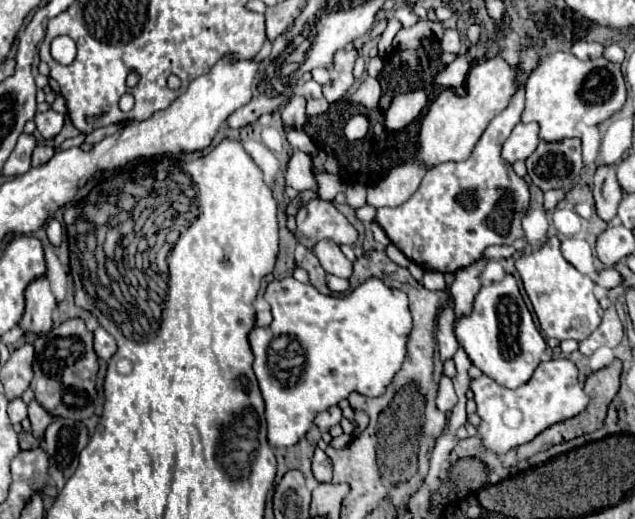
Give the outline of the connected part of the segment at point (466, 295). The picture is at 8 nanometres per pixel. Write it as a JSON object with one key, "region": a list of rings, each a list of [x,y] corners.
{"region":[[[479,260],[475,264],[471,264],[469,268],[463,268],[459,272],[455,272],[455,282],[449,286],[451,296],[453,296],[453,312],[455,312],[455,322],[461,320],[463,316],[471,314],[475,296],[481,288],[479,282],[479,270],[485,266],[487,260]]]}

